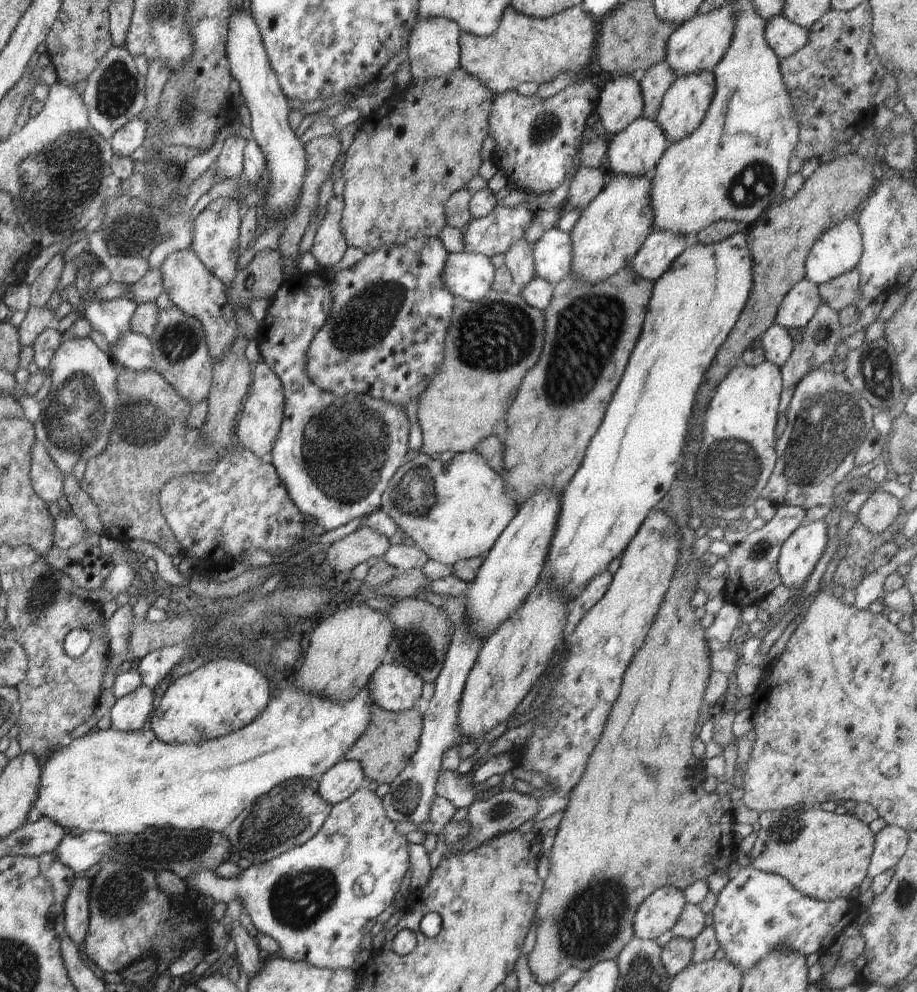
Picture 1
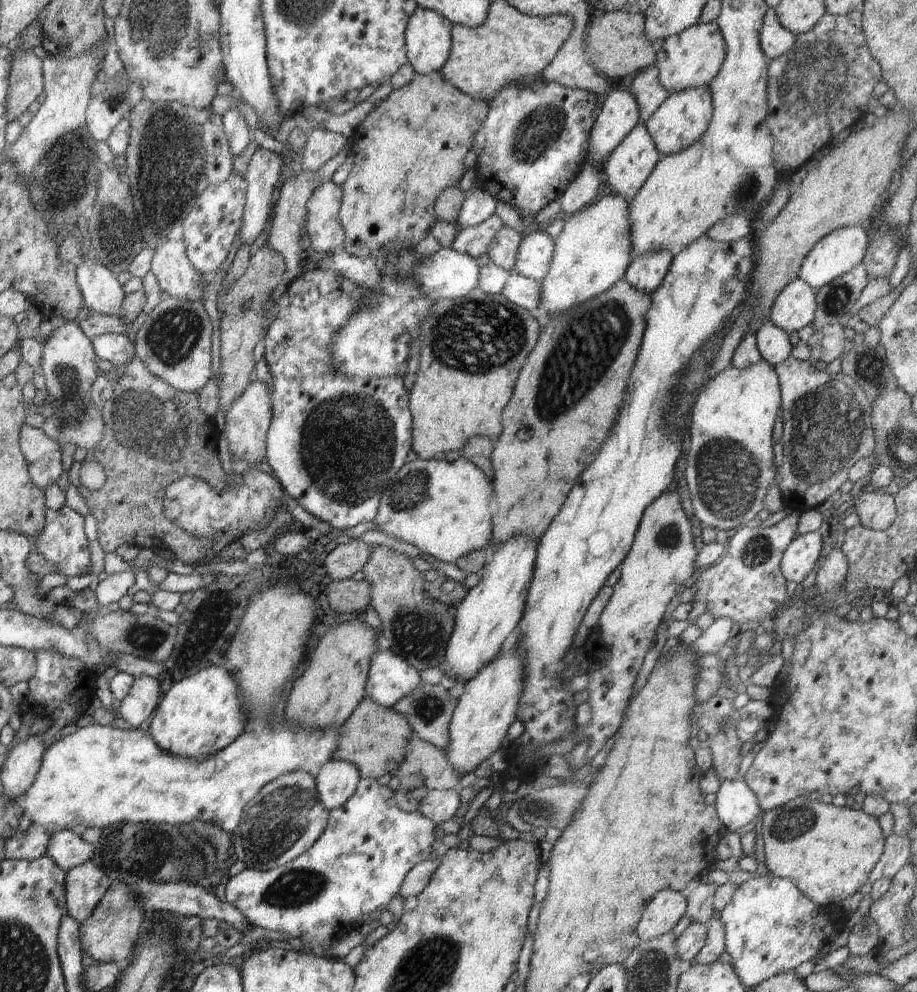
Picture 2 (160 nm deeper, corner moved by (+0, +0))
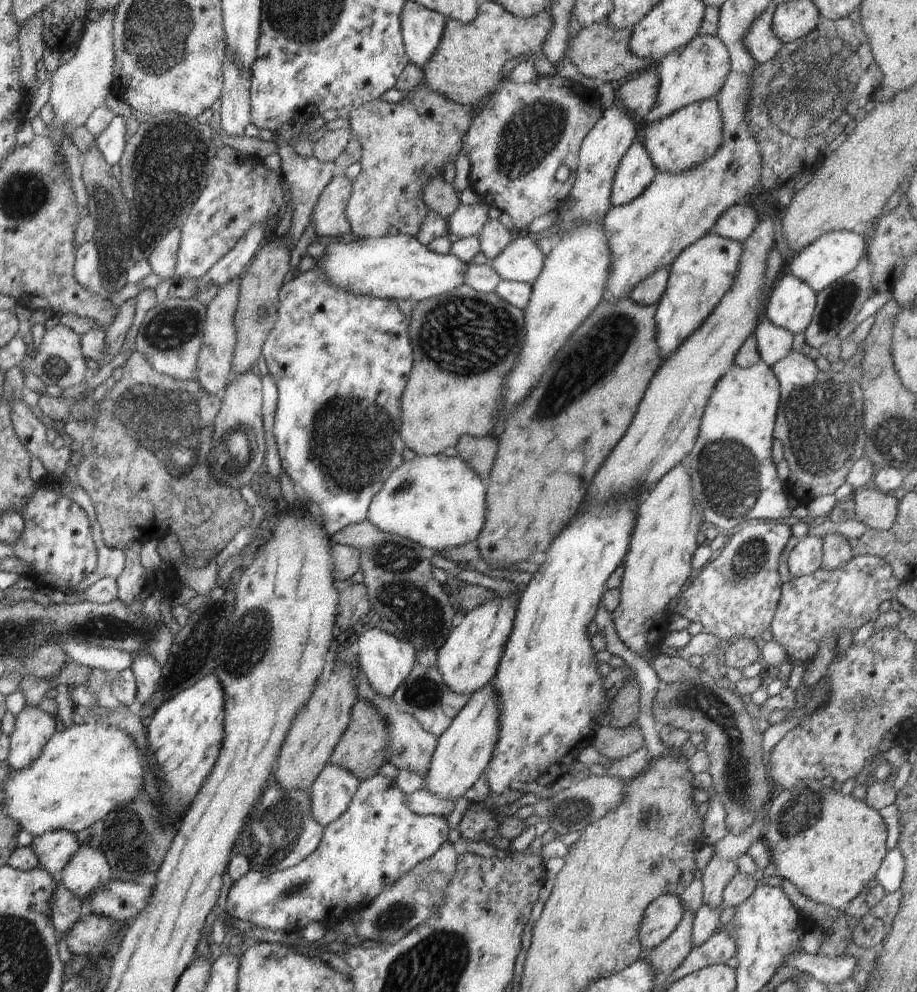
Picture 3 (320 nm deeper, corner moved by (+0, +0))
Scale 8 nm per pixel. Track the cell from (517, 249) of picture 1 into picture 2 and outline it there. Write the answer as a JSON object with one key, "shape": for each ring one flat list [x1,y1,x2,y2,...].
{"shape":[[502,225,500,230,493,236,488,247,488,258,500,268,513,272,519,244,524,234,518,233,508,225]]}

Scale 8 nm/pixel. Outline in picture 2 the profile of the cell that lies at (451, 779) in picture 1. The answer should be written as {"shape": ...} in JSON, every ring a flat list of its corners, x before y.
{"shape":[[414,734,405,748,405,760,399,766,400,777,419,775,430,789,456,791,476,786,483,788,486,782,472,773,459,775,446,760,445,754,432,743]]}

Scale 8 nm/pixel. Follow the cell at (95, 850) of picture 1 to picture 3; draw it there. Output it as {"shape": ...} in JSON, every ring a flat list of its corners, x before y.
{"shape":[[66,830,46,832,36,837,31,844,39,865,52,876,60,874,80,848,77,836]]}

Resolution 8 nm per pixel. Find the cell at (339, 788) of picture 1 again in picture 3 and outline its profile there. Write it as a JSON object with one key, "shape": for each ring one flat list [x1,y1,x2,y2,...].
{"shape":[[326,764,309,789,314,820,324,828,340,818,358,791,360,782,344,766]]}

